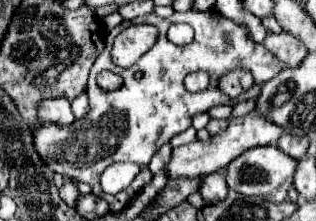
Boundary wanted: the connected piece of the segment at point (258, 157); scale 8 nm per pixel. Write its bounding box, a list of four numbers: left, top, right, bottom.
[226,146,298,204]

